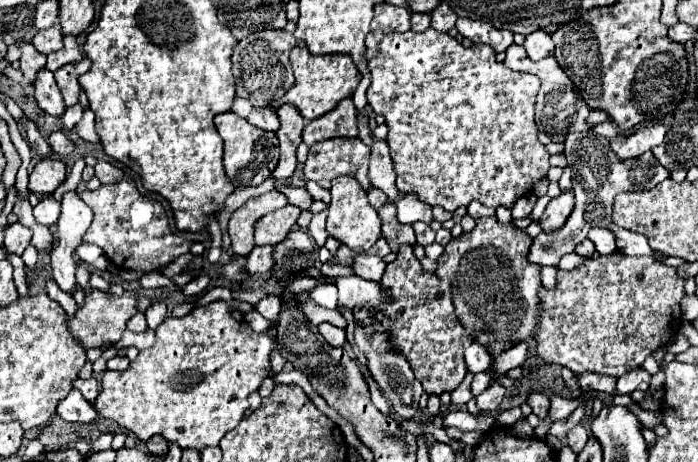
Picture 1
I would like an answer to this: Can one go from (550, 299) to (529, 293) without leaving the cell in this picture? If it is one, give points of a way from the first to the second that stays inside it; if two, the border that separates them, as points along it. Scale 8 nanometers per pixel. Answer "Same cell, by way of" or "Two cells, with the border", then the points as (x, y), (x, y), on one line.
Two cells, with the border (533, 338), (536, 333), (536, 329), (538, 329), (538, 321), (541, 309), (539, 292), (542, 290), (542, 287)

